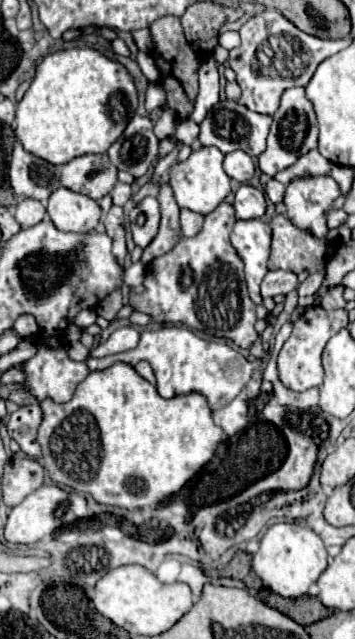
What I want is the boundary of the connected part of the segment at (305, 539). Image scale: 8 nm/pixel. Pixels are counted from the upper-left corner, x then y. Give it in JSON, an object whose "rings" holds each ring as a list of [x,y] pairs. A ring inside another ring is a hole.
{"rings":[[[276,523],[268,527],[260,541],[260,549],[254,553],[252,569],[262,579],[264,587],[272,589],[282,597],[302,597],[308,587],[316,583],[320,573],[326,569],[328,553],[322,539],[308,527],[300,523]]]}

